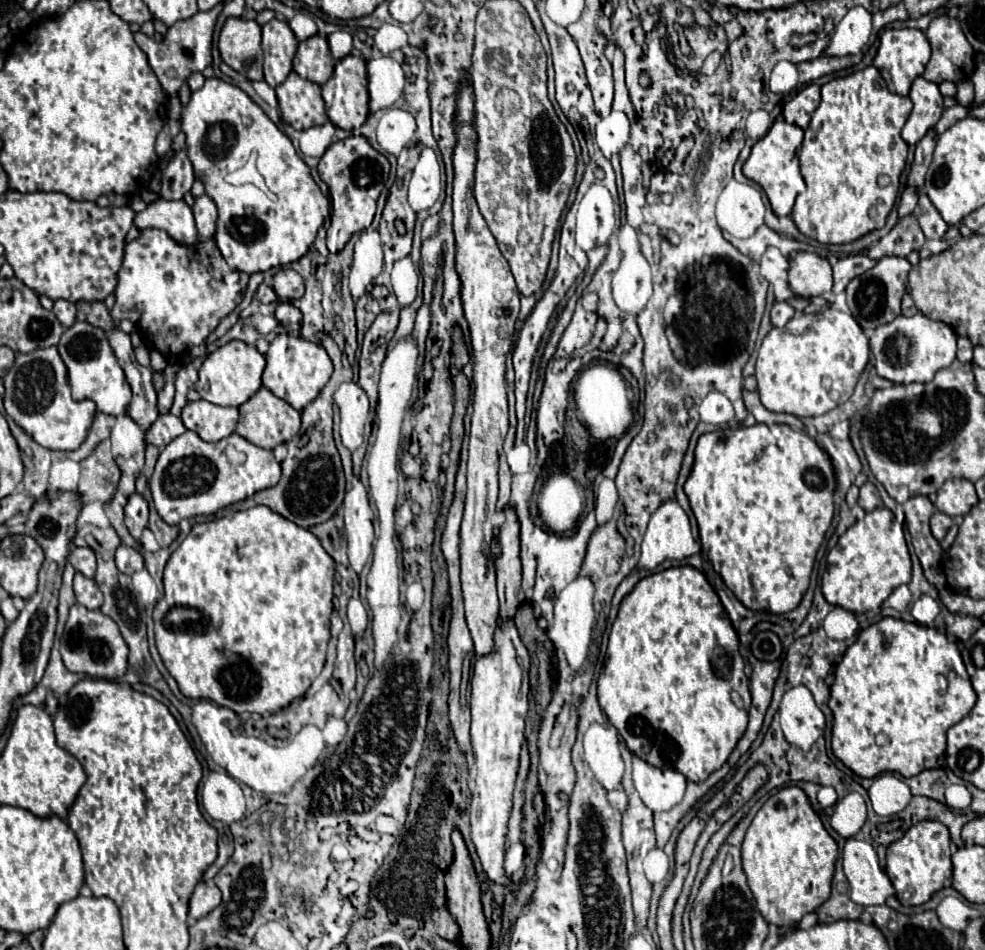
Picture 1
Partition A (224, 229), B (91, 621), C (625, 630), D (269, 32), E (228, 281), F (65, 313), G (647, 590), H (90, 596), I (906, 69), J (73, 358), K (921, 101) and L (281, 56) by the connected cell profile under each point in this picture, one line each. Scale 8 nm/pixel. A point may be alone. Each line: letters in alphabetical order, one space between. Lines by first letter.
A
B
C G
D L
E
F
H
I
J
K

